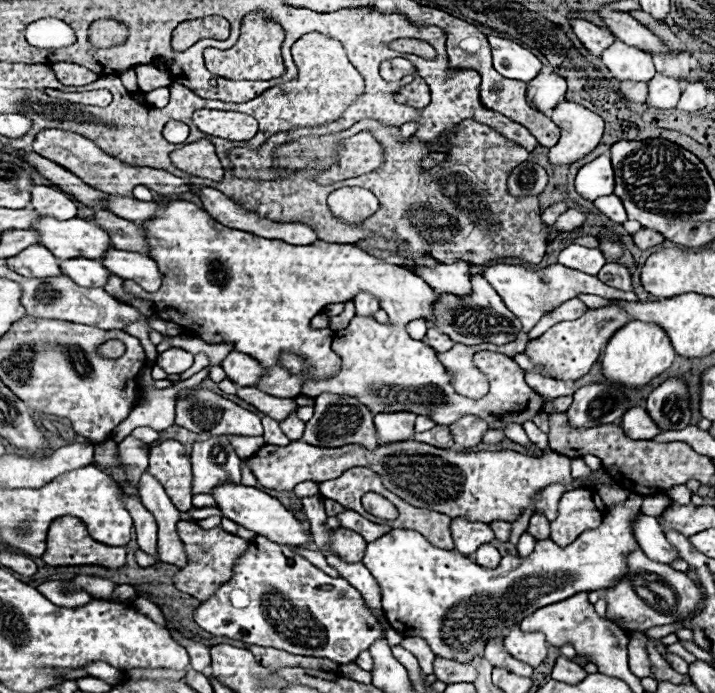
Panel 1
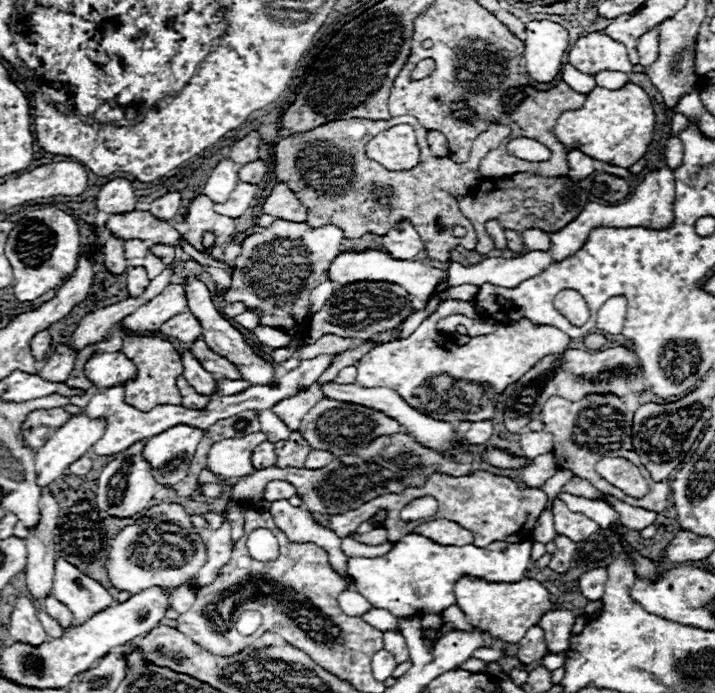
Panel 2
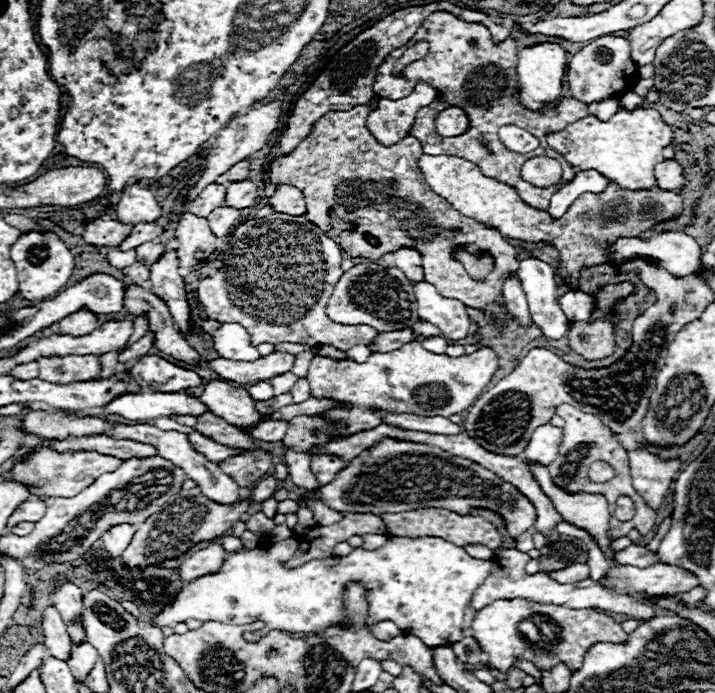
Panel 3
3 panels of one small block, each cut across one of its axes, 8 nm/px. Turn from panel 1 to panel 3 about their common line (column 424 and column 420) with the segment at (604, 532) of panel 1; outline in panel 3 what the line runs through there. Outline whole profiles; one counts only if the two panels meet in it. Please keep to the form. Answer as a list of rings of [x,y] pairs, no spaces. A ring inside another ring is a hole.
[[[293,535],[273,543],[270,550],[242,548],[240,552],[230,554],[218,574],[202,576],[182,588],[176,600],[166,604],[154,624],[160,628],[174,626],[188,618],[226,624],[250,624],[262,620],[272,630],[318,632],[342,624],[344,586],[346,582],[360,582],[366,588],[368,626],[392,620],[404,634],[418,636],[426,646],[436,648],[462,640],[460,626],[464,610],[474,590],[484,584],[492,570],[492,560],[476,560],[464,548],[442,538],[412,540],[400,536],[390,538],[378,550],[354,548],[344,558],[310,560],[310,564],[306,562],[304,566],[286,570],[283,563],[295,554],[299,542],[300,538]]]

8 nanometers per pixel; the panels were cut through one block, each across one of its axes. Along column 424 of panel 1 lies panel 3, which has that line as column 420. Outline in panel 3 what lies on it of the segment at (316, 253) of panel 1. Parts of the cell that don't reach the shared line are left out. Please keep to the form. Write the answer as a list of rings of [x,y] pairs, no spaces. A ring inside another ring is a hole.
[[[416,282],[414,294],[418,300],[420,320],[426,320],[442,330],[442,334],[450,340],[460,340],[468,336],[470,316],[466,312],[466,304],[456,298],[444,298],[438,290],[428,282]],[[410,342],[410,344],[406,344],[394,352],[372,352],[372,356],[362,364],[352,362],[352,360],[340,362],[340,360],[316,356],[316,358],[312,358],[310,368],[308,368],[308,384],[310,384],[312,396],[316,396],[316,398],[332,398],[336,402],[350,402],[352,404],[350,410],[332,408],[332,410],[322,412],[318,416],[322,416],[326,420],[334,420],[334,422],[346,422],[348,434],[354,434],[354,432],[362,432],[362,430],[370,430],[370,428],[380,426],[382,416],[386,416],[388,412],[406,412],[406,414],[418,414],[418,416],[460,414],[466,408],[470,408],[476,398],[480,398],[480,394],[488,386],[496,368],[498,368],[498,355],[489,347],[481,348],[470,356],[450,358],[450,356],[438,356],[438,354],[426,352],[422,348],[422,344]],[[426,384],[444,384],[444,388],[418,388],[418,386],[426,386]]]

